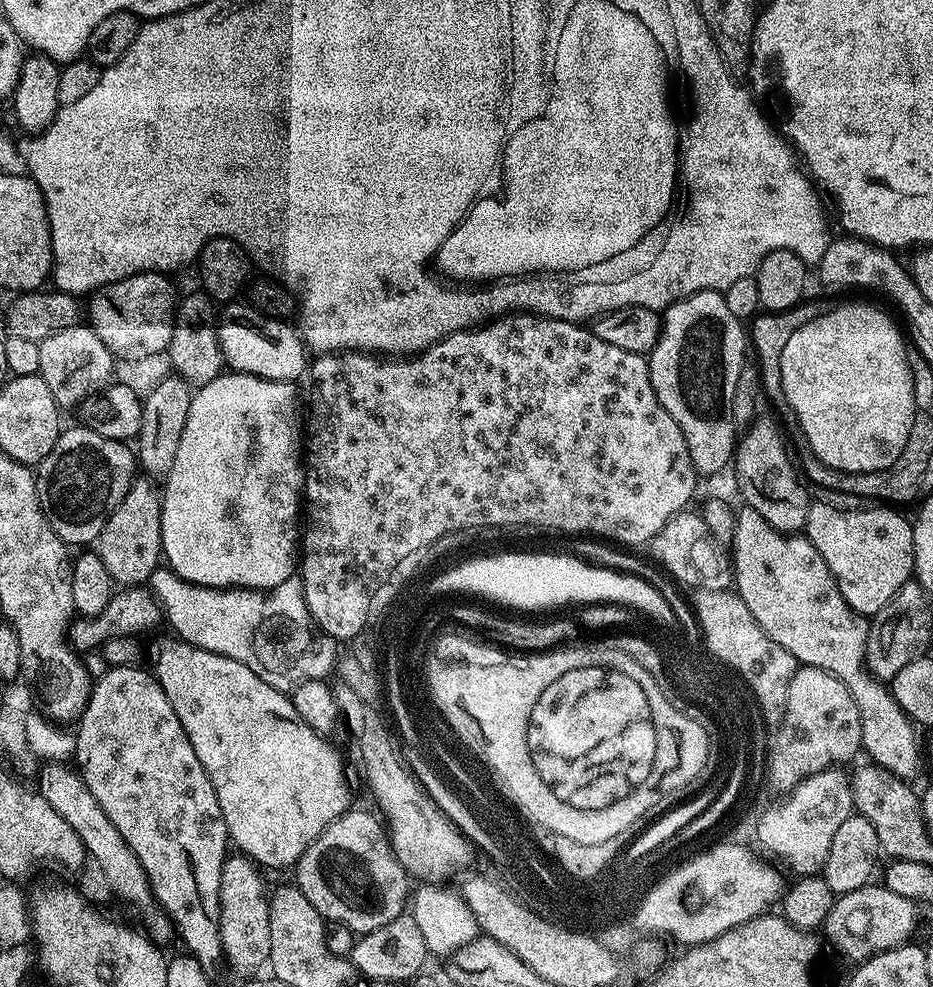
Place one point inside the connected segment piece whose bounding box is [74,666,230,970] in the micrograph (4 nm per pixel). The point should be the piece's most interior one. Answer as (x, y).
(131, 750)

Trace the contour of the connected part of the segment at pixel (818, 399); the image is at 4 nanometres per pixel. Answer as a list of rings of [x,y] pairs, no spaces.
[[[840,304],[837,308],[829,307],[821,316],[798,326],[786,342],[780,359],[780,381],[782,394],[786,394],[786,402],[790,406],[797,424],[804,435],[804,443],[823,464],[839,472],[887,472],[888,467],[902,454],[906,446],[906,438],[910,438],[910,426],[917,414],[914,402],[914,378],[910,374],[910,362],[906,362],[906,336],[900,333],[900,328],[880,308],[872,304]]]

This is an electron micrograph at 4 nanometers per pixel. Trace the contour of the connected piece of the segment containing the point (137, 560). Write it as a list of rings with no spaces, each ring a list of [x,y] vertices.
[[[133,479],[130,490],[126,494],[126,498],[122,498],[122,502],[110,514],[110,518],[106,522],[106,526],[100,531],[100,539],[95,541],[94,551],[102,558],[102,562],[106,566],[106,570],[110,570],[113,581],[120,586],[144,586],[152,576],[154,569],[158,567],[162,560],[162,518],[160,517],[160,502],[162,492],[159,487],[156,488],[151,479],[140,480]]]

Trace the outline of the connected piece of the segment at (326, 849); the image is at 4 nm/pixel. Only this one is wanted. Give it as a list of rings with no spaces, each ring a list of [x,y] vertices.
[[[349,810],[343,812],[334,822],[330,822],[330,826],[326,826],[326,830],[322,830],[320,837],[300,855],[300,859],[294,865],[295,872],[294,883],[302,890],[302,894],[306,894],[310,906],[314,906],[314,910],[318,910],[318,914],[324,917],[325,921],[342,922],[346,926],[350,926],[350,930],[357,934],[373,932],[374,930],[378,930],[378,926],[386,926],[386,922],[394,922],[394,918],[405,915],[406,909],[410,904],[410,887],[408,888],[409,873],[406,871],[404,865],[401,864],[400,857],[393,852],[392,842],[385,825],[383,823],[379,824],[368,812]]]

